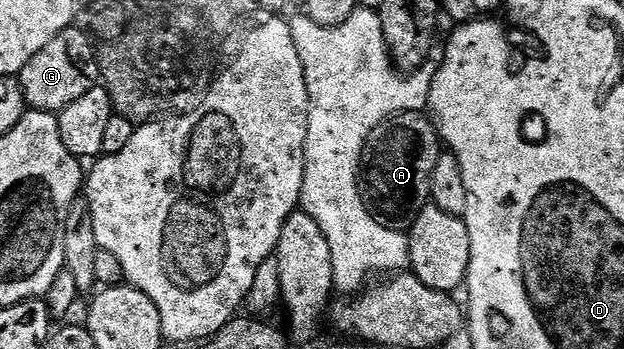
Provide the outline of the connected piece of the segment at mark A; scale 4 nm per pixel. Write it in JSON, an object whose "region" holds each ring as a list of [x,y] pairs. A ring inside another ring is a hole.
{"region":[[[417,111],[391,116],[372,129],[358,162],[358,192],[368,213],[384,229],[405,232],[414,226],[418,214],[430,203],[432,169],[439,154],[440,136],[433,122]]]}

